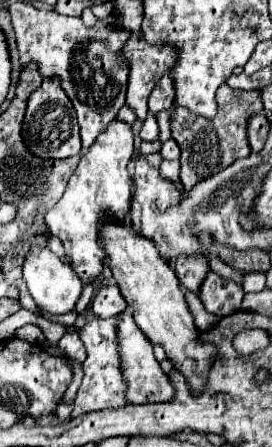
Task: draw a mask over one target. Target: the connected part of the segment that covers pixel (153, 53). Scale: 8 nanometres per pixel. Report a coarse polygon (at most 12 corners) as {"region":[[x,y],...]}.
{"region":[[132,33],[126,105],[144,121],[158,75],[174,51]]}

